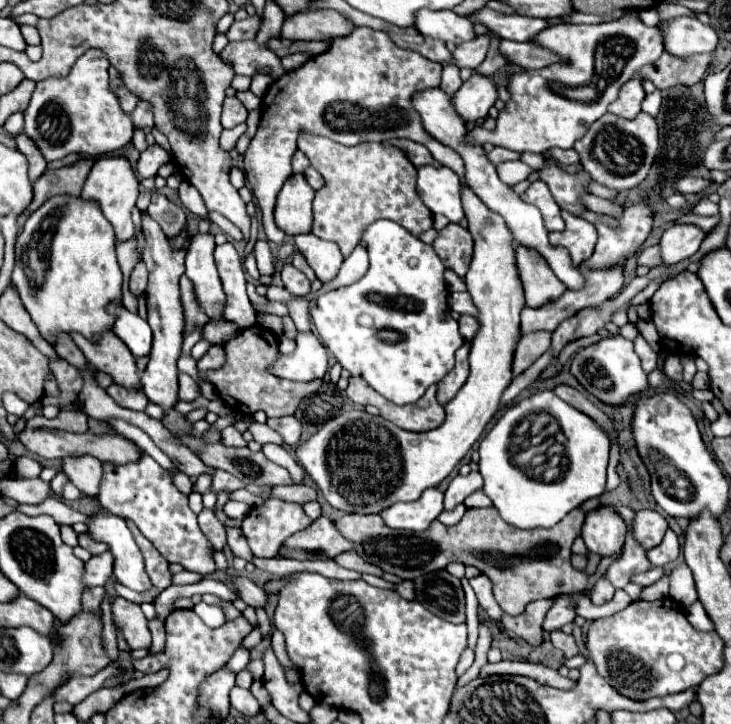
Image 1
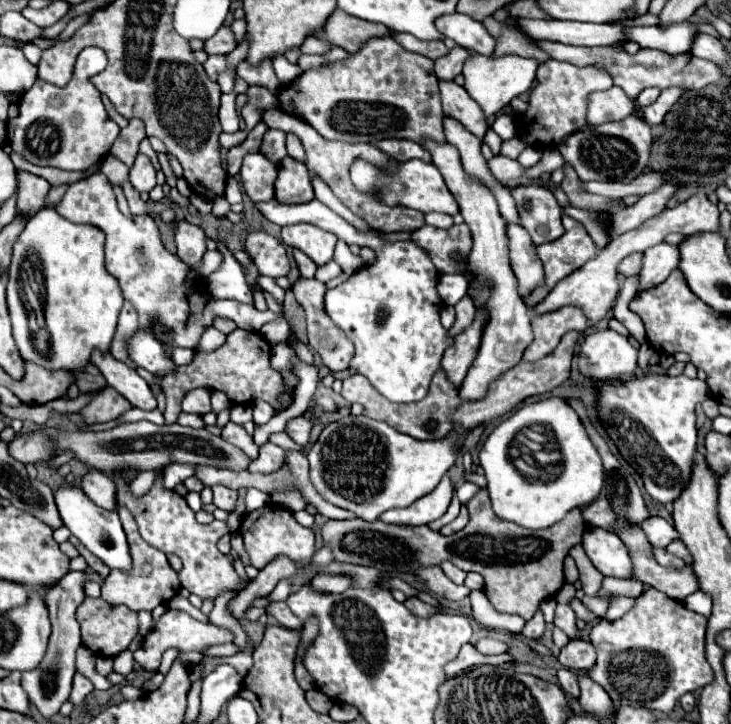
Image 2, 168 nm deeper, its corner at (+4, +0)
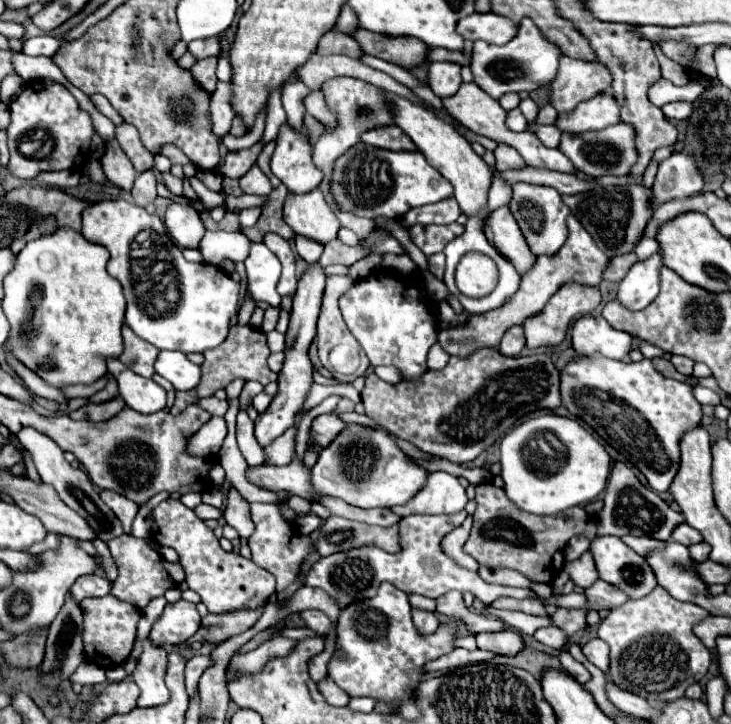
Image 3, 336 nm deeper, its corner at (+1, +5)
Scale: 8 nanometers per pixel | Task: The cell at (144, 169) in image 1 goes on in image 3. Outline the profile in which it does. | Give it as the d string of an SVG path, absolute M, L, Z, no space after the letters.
M154 169L142 171L136 177L132 197L134 197L134 203L140 207L146 207L148 203L152 203L156 199L156 171Z

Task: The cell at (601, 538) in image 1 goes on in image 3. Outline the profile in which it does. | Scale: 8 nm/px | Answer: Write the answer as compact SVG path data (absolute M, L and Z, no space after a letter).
M596 537L590 543L590 551L600 579L616 585L630 599L640 599L658 585L648 561L628 549L620 537Z

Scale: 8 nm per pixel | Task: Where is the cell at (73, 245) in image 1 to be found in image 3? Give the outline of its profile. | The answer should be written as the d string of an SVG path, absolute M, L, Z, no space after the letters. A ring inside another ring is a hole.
M56 227L54 233L46 233L46 235L40 235L36 241L28 241L24 245L24 249L16 255L16 265L14 269L6 275L4 279L4 299L2 299L2 309L10 321L10 345L12 345L12 351L16 353L16 357L28 365L32 371L36 371L46 383L54 385L54 387L64 387L64 385L72 385L72 383L92 383L100 377L106 375L106 357L118 357L122 353L122 335L120 335L120 329L124 325L124 311L126 311L126 299L124 299L124 293L120 289L120 283L108 275L106 271L106 263L108 263L108 249L104 245L98 245L94 241L88 241L82 233L70 229L70 227ZM38 287L42 291L42 297L36 305L32 305L32 299L30 299L30 293L32 289Z

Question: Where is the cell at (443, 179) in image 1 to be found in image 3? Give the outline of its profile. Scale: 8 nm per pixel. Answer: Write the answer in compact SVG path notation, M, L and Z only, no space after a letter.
M354 145L352 149L348 149L348 153L344 153L344 157L340 157L340 161L336 161L334 165L334 175L332 175L332 193L340 205L340 209L350 211L354 215L360 217L392 217L392 219L400 219L404 213L408 213L414 207L420 205L430 205L430 203L438 203L444 199L450 199L454 195L452 185L422 157L422 153L418 151L384 151L384 149L376 149L370 145Z

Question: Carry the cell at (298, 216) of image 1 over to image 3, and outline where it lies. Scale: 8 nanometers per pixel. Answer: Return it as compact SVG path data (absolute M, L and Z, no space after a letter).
M286 125L278 133L276 151L270 165L272 165L272 173L294 195L310 193L322 181L320 169L316 169L316 165L312 163L310 143L302 133L296 133Z

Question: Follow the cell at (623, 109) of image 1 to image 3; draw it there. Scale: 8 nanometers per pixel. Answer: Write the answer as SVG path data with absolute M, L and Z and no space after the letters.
M606 91L598 93L588 101L582 101L574 113L558 115L556 127L562 133L584 133L584 131L600 131L604 127L616 125L620 121L620 105L616 97Z

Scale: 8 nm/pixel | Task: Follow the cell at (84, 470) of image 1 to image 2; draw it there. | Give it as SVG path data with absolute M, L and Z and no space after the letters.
M91 470L87 476L83 476L81 488L89 498L105 508L105 510L117 510L117 500L115 500L115 486L113 478L107 474L101 474L99 470Z

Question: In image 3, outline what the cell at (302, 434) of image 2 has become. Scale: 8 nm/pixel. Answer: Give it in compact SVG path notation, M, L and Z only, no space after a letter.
M328 413L328 415L318 415L312 419L312 425L310 425L310 439L324 447L328 445L328 441L332 437L336 437L336 433L340 433L340 429L344 429L344 421L340 421L336 417L336 413Z

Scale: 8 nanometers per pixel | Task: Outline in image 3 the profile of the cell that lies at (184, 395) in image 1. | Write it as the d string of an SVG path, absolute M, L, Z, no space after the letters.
M204 397L198 401L198 407L206 409L210 415L218 415L224 417L224 413L228 411L228 401L220 401L216 397Z

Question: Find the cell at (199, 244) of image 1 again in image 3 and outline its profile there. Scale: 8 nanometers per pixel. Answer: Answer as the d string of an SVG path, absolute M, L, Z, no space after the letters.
M170 205L164 217L164 223L178 247L184 245L184 247L196 249L200 245L200 239L206 233L200 221L200 215L194 209L182 207L182 205Z

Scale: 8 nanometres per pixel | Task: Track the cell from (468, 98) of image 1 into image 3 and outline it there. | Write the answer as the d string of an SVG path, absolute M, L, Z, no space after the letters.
M526 19L524 23L520 23L516 37L502 47L488 45L484 41L476 41L474 51L472 51L470 69L474 75L474 83L482 91L486 91L492 99L500 99L506 93L518 93L518 91L530 93L542 85L548 85L556 77L558 57L560 57L558 47L546 41L542 33L538 31L538 27L530 19Z

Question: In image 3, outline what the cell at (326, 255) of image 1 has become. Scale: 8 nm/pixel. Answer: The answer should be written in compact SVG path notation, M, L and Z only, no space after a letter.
M318 189L308 195L288 195L284 203L284 221L296 235L318 241L320 245L334 241L340 229L340 221Z

